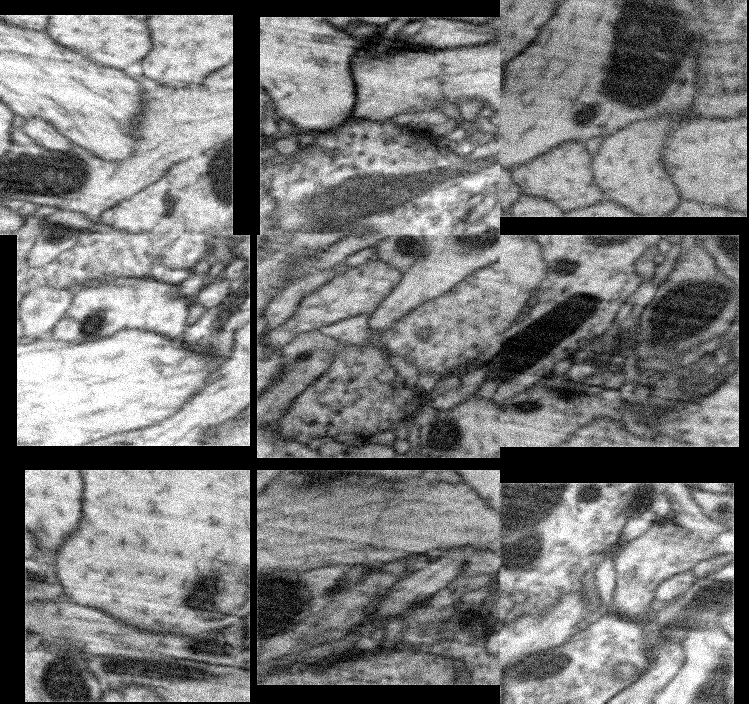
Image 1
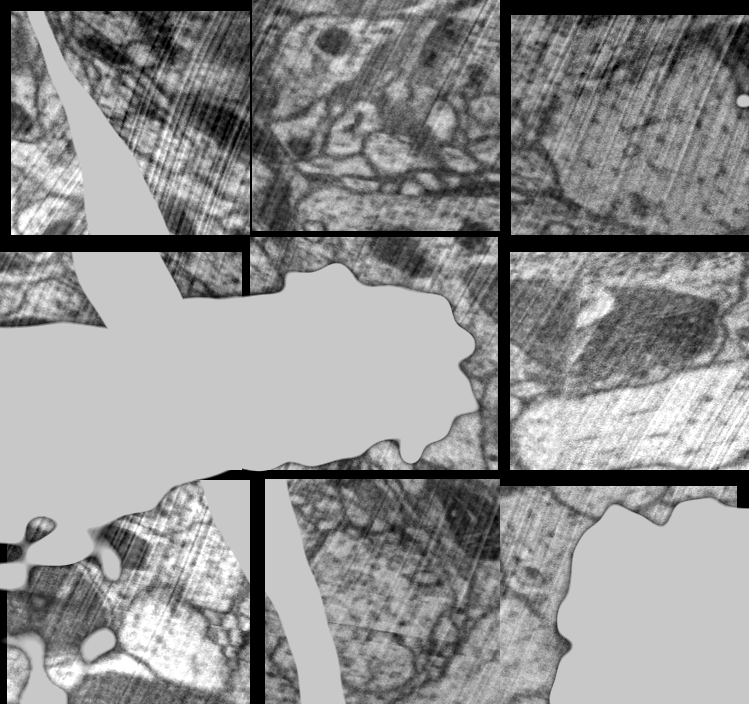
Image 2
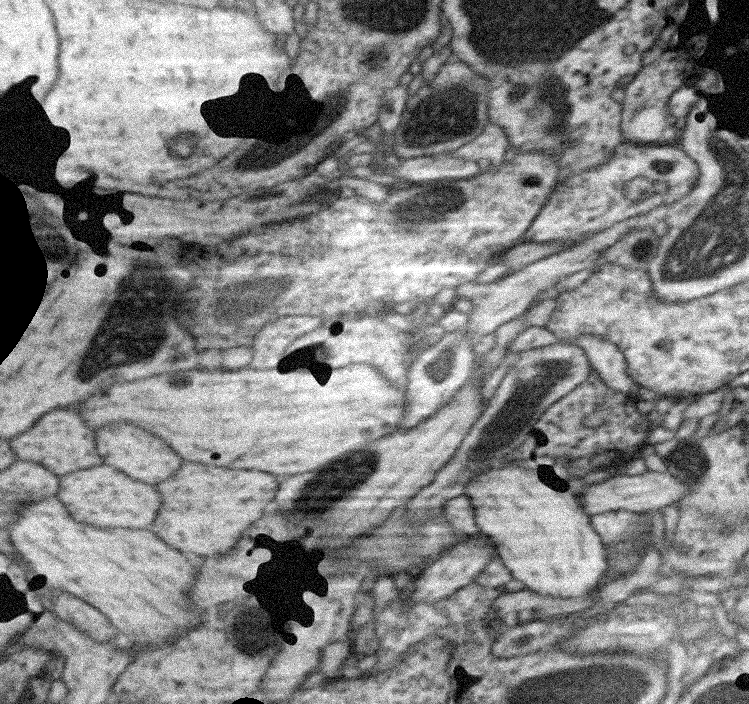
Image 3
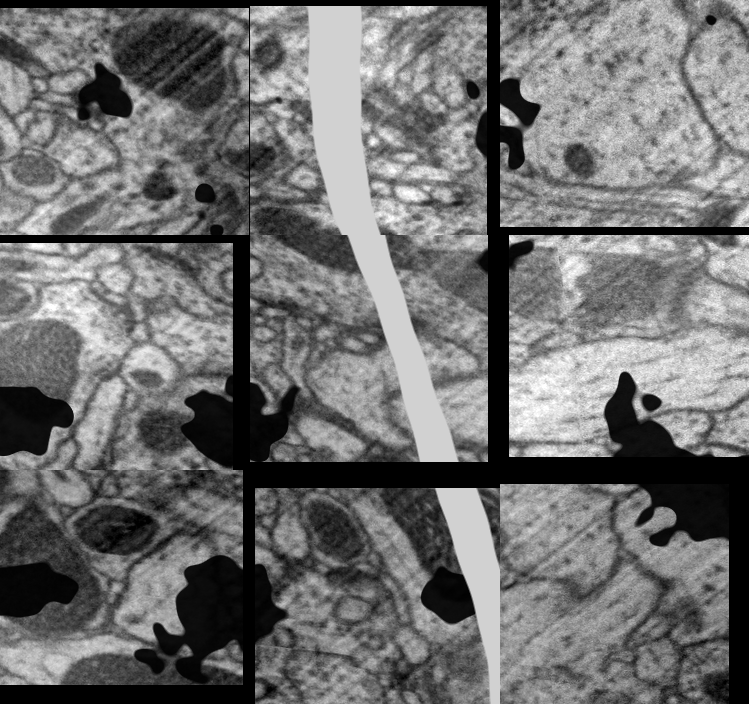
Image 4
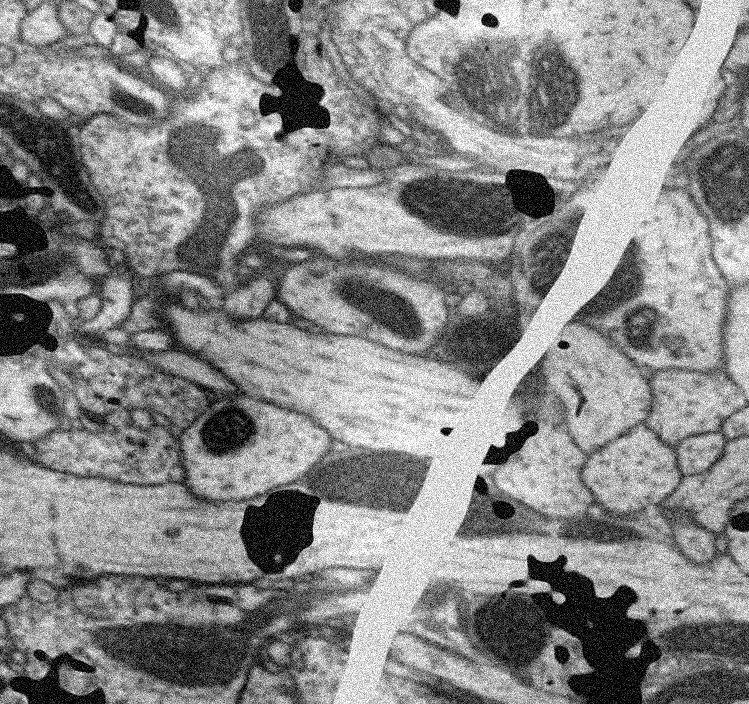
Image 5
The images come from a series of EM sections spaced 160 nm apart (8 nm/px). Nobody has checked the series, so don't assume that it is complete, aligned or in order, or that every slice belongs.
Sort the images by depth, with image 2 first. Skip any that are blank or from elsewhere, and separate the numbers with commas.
2, 4, 3, 1, 5

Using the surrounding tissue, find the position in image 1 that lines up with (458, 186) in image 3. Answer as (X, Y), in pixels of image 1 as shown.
(697, 398)

